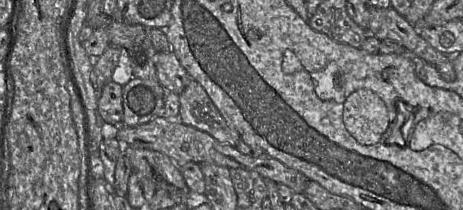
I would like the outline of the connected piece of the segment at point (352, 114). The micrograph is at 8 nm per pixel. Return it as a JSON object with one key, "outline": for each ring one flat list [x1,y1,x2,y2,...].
{"outline":[[359,89,343,103,343,122,349,134,361,145,381,141,390,127,390,114,383,100,374,92]]}

